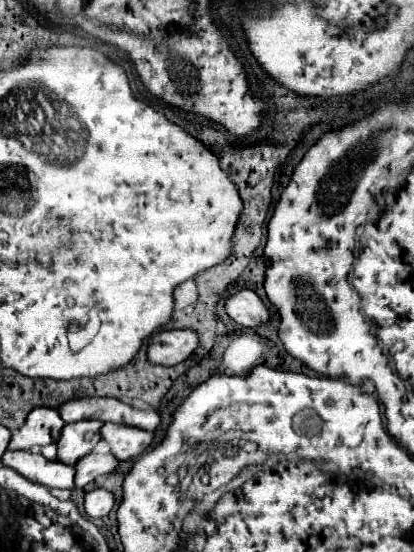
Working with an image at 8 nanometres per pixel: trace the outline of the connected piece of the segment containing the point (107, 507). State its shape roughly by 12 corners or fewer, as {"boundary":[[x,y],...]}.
{"boundary":[[95,488],[85,494],[83,508],[91,518],[111,512],[115,498]]}

